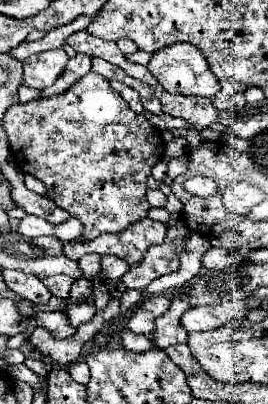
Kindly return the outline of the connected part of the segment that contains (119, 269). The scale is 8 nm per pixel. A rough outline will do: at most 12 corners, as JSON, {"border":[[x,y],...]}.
{"border":[[112,255],[101,258],[103,273],[118,280],[128,271],[126,261]]}

